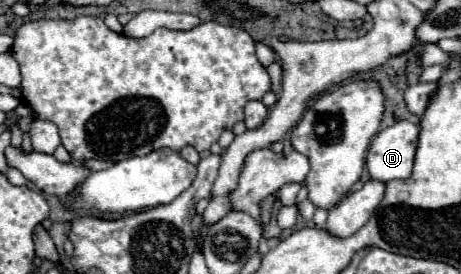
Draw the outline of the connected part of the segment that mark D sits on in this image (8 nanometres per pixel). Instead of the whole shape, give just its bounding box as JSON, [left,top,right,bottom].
[367,121,421,183]

